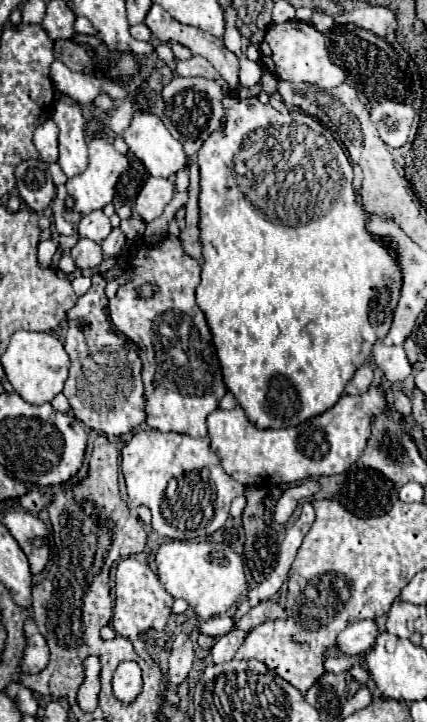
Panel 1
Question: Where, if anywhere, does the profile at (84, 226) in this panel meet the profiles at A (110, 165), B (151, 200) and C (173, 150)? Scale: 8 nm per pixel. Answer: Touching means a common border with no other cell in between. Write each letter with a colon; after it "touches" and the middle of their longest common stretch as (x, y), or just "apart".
A: touches (90, 212)
B: apart
C: apart

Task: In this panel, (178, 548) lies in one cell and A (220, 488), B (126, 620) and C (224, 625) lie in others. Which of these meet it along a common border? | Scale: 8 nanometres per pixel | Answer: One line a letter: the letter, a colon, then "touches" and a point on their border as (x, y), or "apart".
A: touches (187, 539)
B: touches (164, 586)
C: touches (215, 616)

